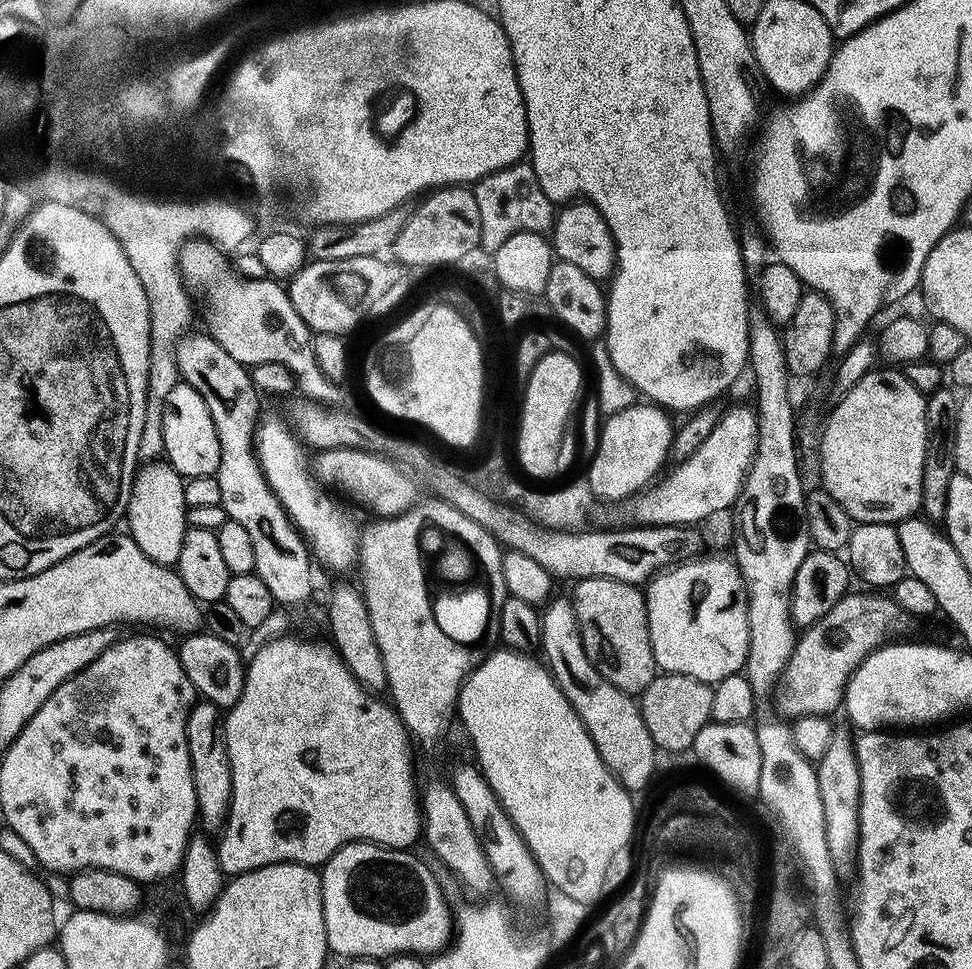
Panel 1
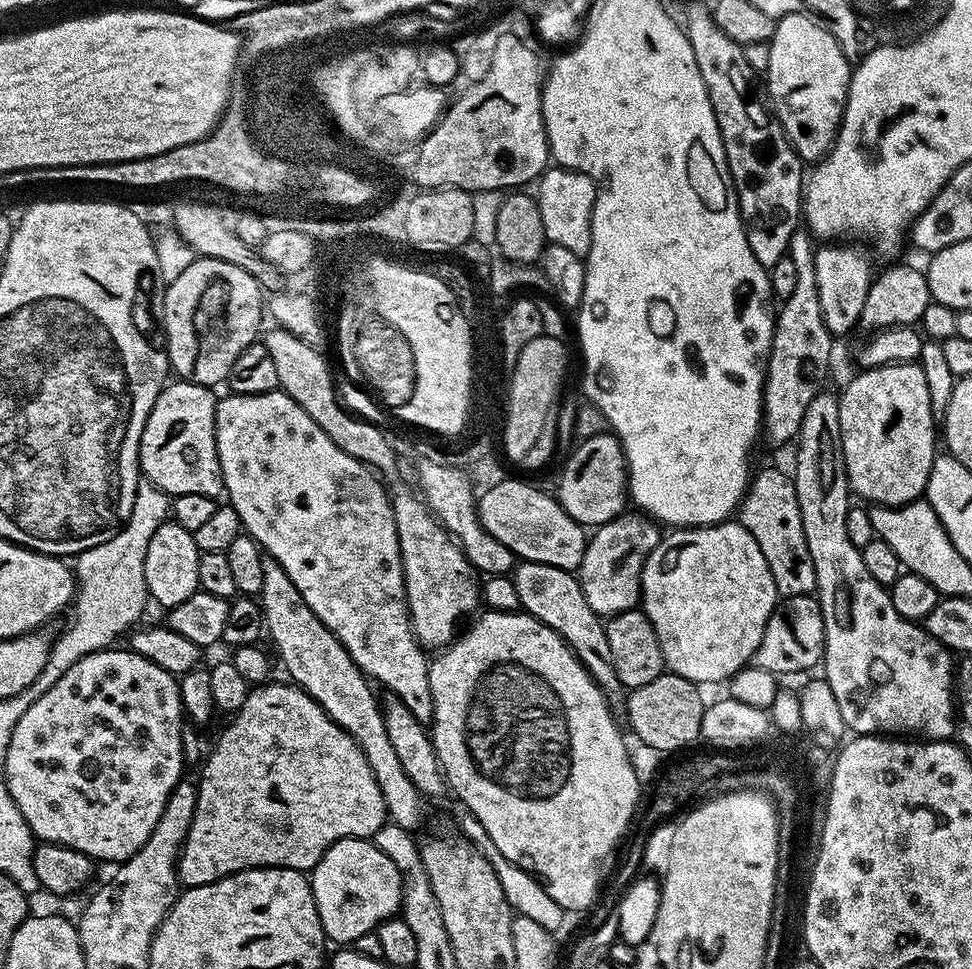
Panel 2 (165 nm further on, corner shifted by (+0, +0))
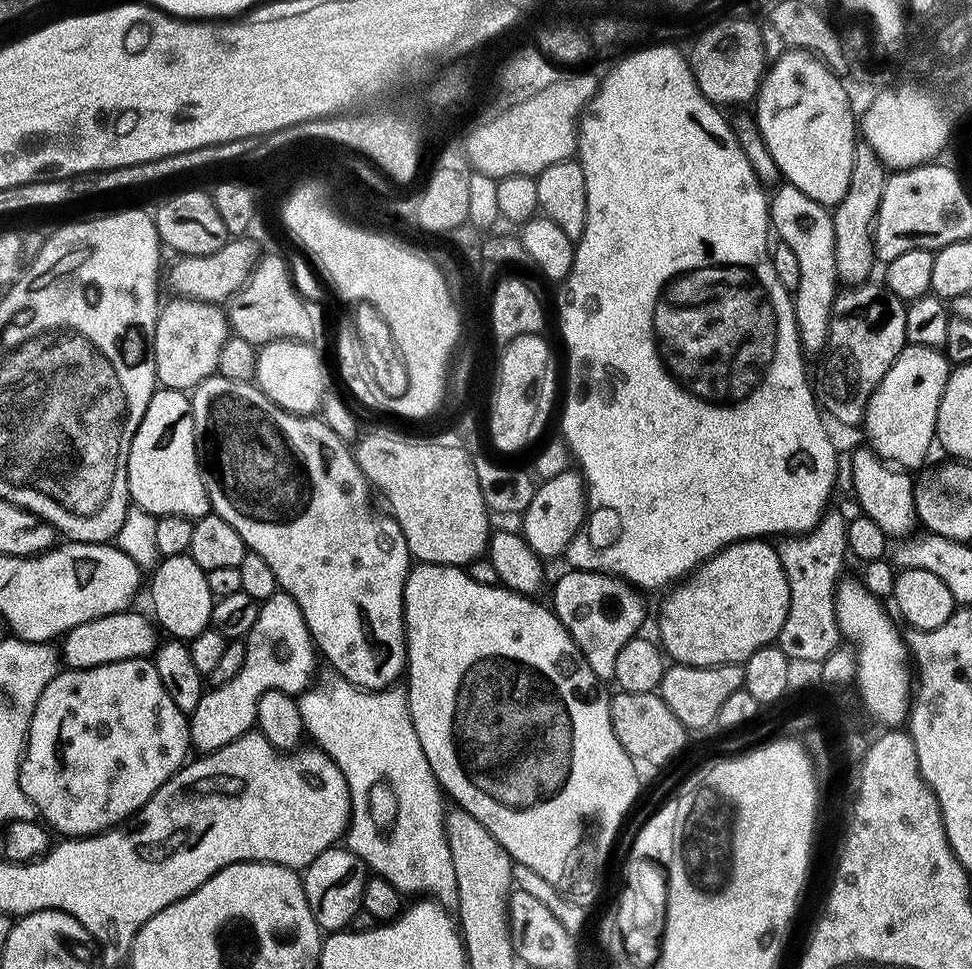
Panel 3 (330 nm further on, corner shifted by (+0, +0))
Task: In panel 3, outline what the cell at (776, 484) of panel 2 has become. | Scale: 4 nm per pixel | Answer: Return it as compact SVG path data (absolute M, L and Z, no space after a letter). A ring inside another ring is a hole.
M830 508L815 529L785 539L777 549L790 589L790 610L787 611L776 644L789 660L822 663L840 646L842 637L836 620L835 593L843 575L844 560L848 558L847 529L847 515Z

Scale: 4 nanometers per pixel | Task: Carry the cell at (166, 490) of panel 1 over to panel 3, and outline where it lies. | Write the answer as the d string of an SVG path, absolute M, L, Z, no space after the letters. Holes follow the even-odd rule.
M188 555L166 556L151 569L152 576L152 612L155 623L164 628L169 637L189 642L210 628L214 598L210 586L206 586L208 573Z

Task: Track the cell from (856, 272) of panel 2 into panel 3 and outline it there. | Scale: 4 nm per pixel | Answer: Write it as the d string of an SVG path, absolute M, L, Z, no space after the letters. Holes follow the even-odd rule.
M863 140L857 141L854 150L854 165L851 167L850 186L847 192L833 207L832 221L835 234L835 268L841 283L855 286L869 281L869 276L876 266L875 248L872 242L872 228L875 225L878 206L888 177L878 154Z

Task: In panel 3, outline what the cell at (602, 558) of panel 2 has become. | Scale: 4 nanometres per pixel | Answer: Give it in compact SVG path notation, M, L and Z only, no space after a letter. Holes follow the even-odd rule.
M568 570L553 586L550 607L566 625L570 638L574 638L584 661L600 681L613 679L614 662L618 662L622 646L641 631L640 627L644 624L643 598L631 584L603 570Z

